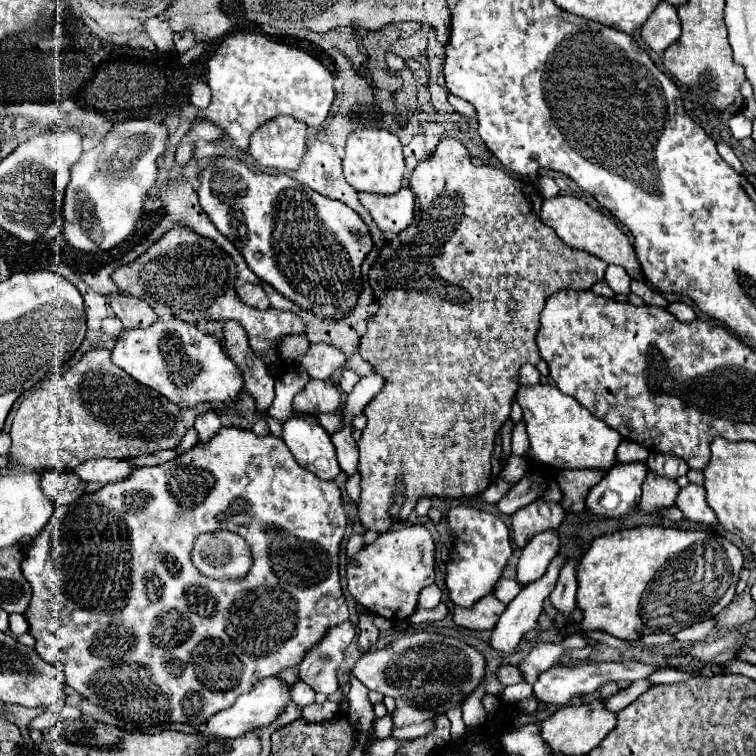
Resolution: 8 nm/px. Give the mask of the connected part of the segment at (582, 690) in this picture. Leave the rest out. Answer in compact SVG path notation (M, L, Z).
M620 661L620 663L582 663L582 665L564 665L564 663L556 663L554 667L550 667L548 671L540 673L536 683L534 683L534 695L538 697L538 701L548 703L548 705L566 705L572 697L576 695L586 695L596 691L598 687L602 687L608 681L638 681L644 679L648 675L652 675L656 671L656 667L638 663L638 661Z

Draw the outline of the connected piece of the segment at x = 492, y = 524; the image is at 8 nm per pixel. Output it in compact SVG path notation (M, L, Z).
M476 507L450 509L446 521L454 531L452 559L446 565L446 587L450 601L458 607L472 607L478 599L492 593L508 557L512 555L508 529L500 517L484 513Z

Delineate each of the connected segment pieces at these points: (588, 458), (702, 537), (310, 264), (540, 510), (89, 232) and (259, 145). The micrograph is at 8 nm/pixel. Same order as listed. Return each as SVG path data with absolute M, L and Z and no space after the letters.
M554 385L520 387L516 399L524 411L526 431L530 437L528 457L540 463L548 463L556 469L600 469L608 471L616 463L616 449L622 435L596 419L586 407L582 407L570 395L560 393Z
M640 525L596 537L590 549L582 555L576 567L578 593L576 601L584 615L584 631L606 631L618 639L628 639L630 633L674 635L682 627L700 623L704 617L718 615L736 595L738 573L742 569L740 549L724 537L714 537L706 531L682 531L666 527Z
M220 157L214 167L202 169L198 199L214 227L236 245L248 267L264 283L272 285L280 295L304 311L312 311L320 319L344 319L344 315L350 315L362 293L360 267L374 247L372 235L356 211L340 201L322 197L306 185L300 185L290 175L270 175L250 163L226 157Z
M534 501L522 509L518 509L512 515L512 527L514 527L514 543L518 549L522 549L536 533L540 531L558 531L562 521L566 517L566 511L560 503L548 503L548 501Z
M132 119L132 121L124 121L124 123L116 123L108 133L106 137L90 151L82 153L80 159L76 161L76 165L72 167L72 173L70 173L70 183L66 187L66 193L64 193L64 237L68 239L68 243L78 249L78 251L84 251L84 253L98 253L98 251L108 251L108 249L114 249L116 245L124 243L136 229L136 223L140 221L140 217L144 215L144 199L156 189L156 175L158 175L158 159L164 155L166 151L166 143L168 143L168 127L164 123L158 123L158 121L152 121L152 119Z
M288 115L264 123L250 139L248 153L268 169L296 171L306 151L306 125Z

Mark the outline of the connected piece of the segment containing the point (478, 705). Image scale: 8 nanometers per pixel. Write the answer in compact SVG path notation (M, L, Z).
M480 685L462 705L462 717L466 727L474 725L484 725L486 723L486 711L482 707L482 697L484 697L484 687Z

